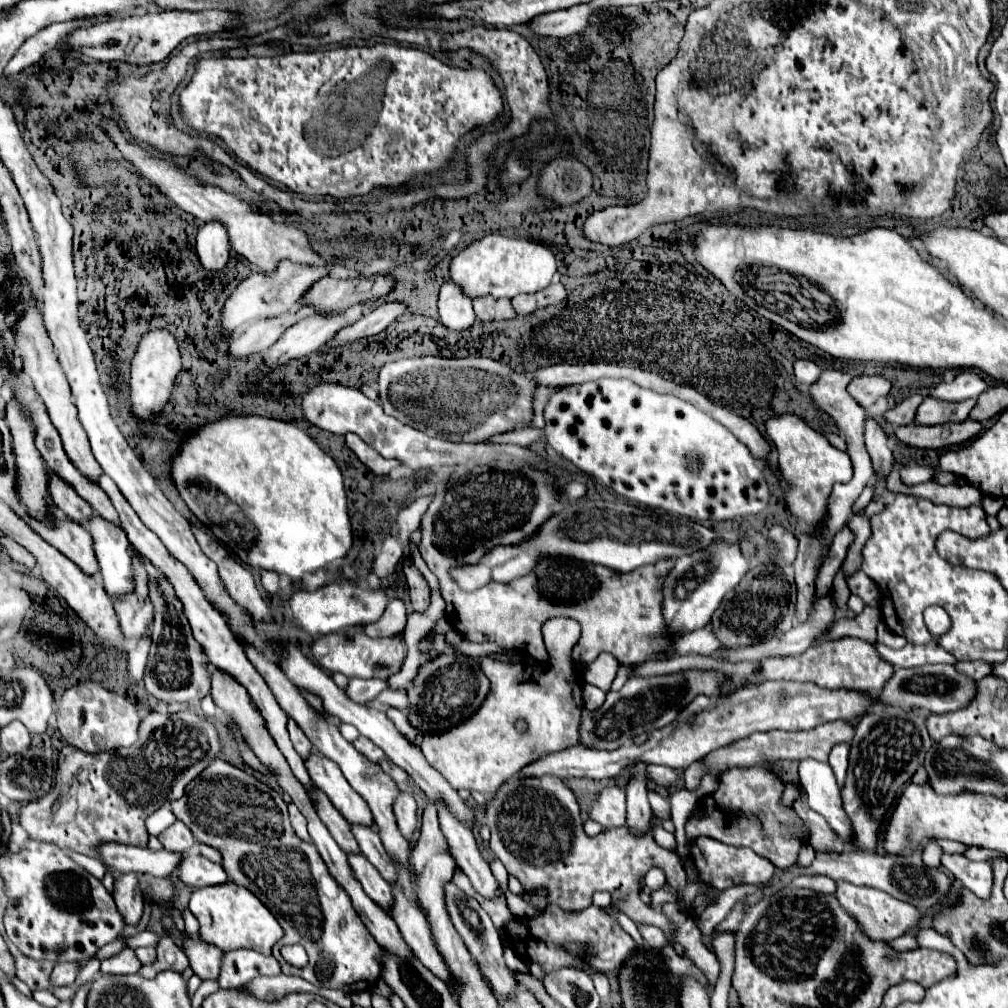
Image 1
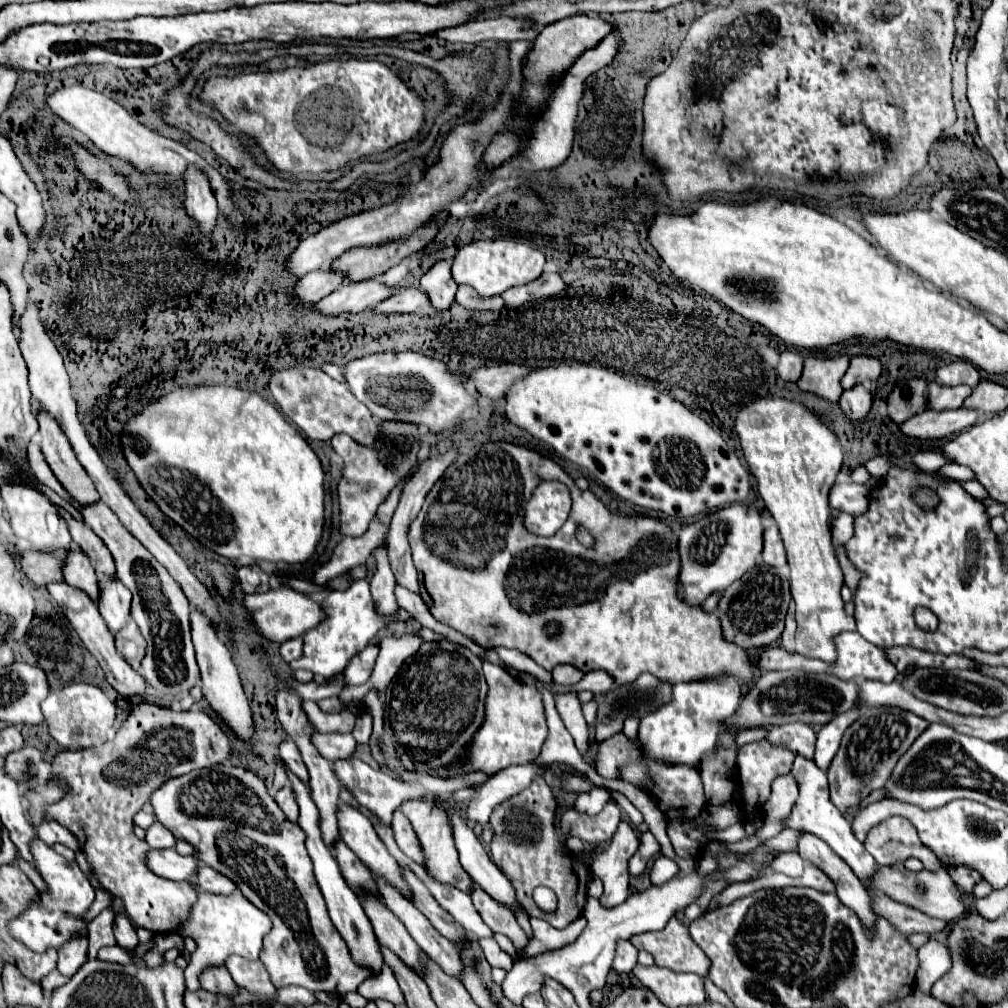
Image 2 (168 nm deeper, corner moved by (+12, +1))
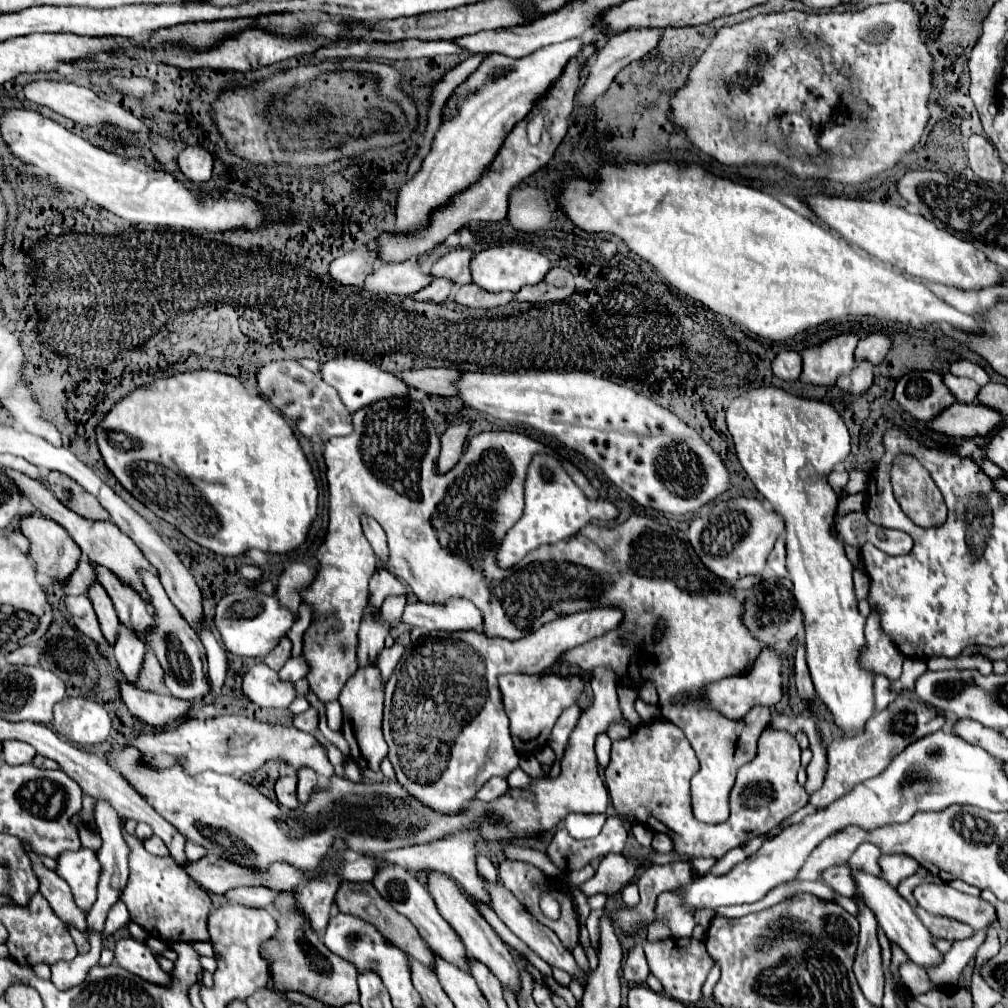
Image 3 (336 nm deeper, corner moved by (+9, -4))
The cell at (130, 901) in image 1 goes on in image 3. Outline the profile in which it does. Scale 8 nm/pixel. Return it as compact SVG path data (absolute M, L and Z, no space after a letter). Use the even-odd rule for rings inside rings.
M122 938L116 942L114 948L116 962L124 970L152 982L152 984L168 984L168 974L158 966L154 954L146 948L146 944L134 940L134 938Z

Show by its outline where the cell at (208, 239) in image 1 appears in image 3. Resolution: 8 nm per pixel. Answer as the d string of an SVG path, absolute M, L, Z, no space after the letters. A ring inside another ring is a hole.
M188 146L178 158L178 166L182 174L198 188L212 178L212 156L202 146Z

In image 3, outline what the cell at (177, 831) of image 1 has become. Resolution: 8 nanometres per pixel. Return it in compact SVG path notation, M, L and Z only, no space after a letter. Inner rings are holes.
M150 836L148 840L144 840L144 848L150 852L150 854L156 854L156 856L168 856L170 852L166 850L166 844L158 838L158 836Z

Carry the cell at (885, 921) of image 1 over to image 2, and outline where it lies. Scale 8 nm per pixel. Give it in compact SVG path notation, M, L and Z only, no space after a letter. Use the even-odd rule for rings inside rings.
M887 897L887 901L879 901L879 905L873 903L873 909L877 913L877 917L885 917L887 921L891 921L901 933L927 933L927 935L935 935L939 931L943 931L947 927L947 921L941 919L933 919L909 905L897 903L893 899Z

